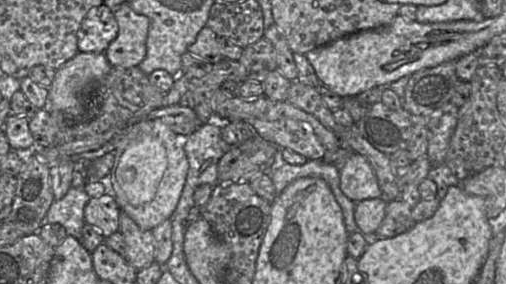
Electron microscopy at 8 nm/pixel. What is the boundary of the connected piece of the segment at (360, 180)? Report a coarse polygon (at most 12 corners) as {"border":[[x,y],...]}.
{"border":[[355,152],[340,189],[355,203],[382,196],[372,166]]}

